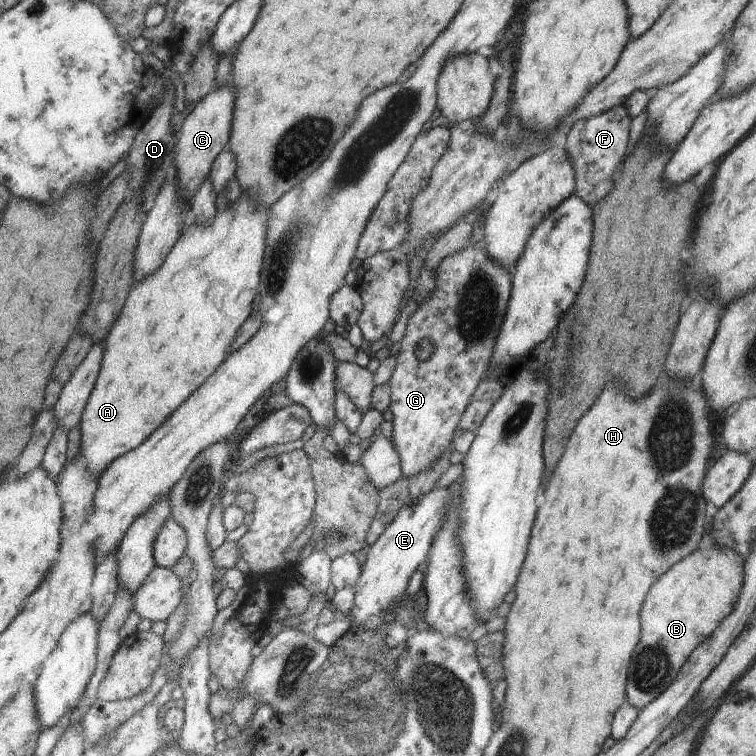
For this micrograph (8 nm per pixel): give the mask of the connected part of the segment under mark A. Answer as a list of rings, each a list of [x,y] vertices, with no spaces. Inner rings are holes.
[[[242,194],[237,201],[237,208],[226,212],[218,211],[212,224],[196,225],[188,224],[181,235],[178,237],[176,244],[164,259],[164,264],[160,265],[147,279],[135,283],[132,287],[124,306],[122,307],[120,316],[115,323],[110,326],[110,332],[105,340],[105,351],[101,362],[101,367],[95,382],[92,394],[88,398],[81,422],[78,426],[81,432],[81,440],[79,453],[76,460],[83,463],[87,470],[85,477],[98,478],[100,474],[106,472],[107,468],[119,457],[127,452],[138,448],[156,429],[166,422],[172,413],[192,396],[193,392],[199,386],[202,386],[216,369],[226,360],[226,357],[232,352],[231,344],[235,339],[239,328],[248,320],[248,317],[254,312],[252,310],[252,302],[259,292],[259,282],[261,268],[263,265],[265,248],[266,248],[266,216],[268,209],[261,210],[261,206],[252,205],[247,197]]]

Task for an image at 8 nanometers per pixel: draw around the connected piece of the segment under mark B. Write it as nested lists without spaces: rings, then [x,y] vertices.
[[[714,544],[676,563],[657,581],[640,612],[642,632],[626,682],[626,700],[639,711],[656,700],[678,676],[686,659],[735,609],[744,584],[743,558]]]

